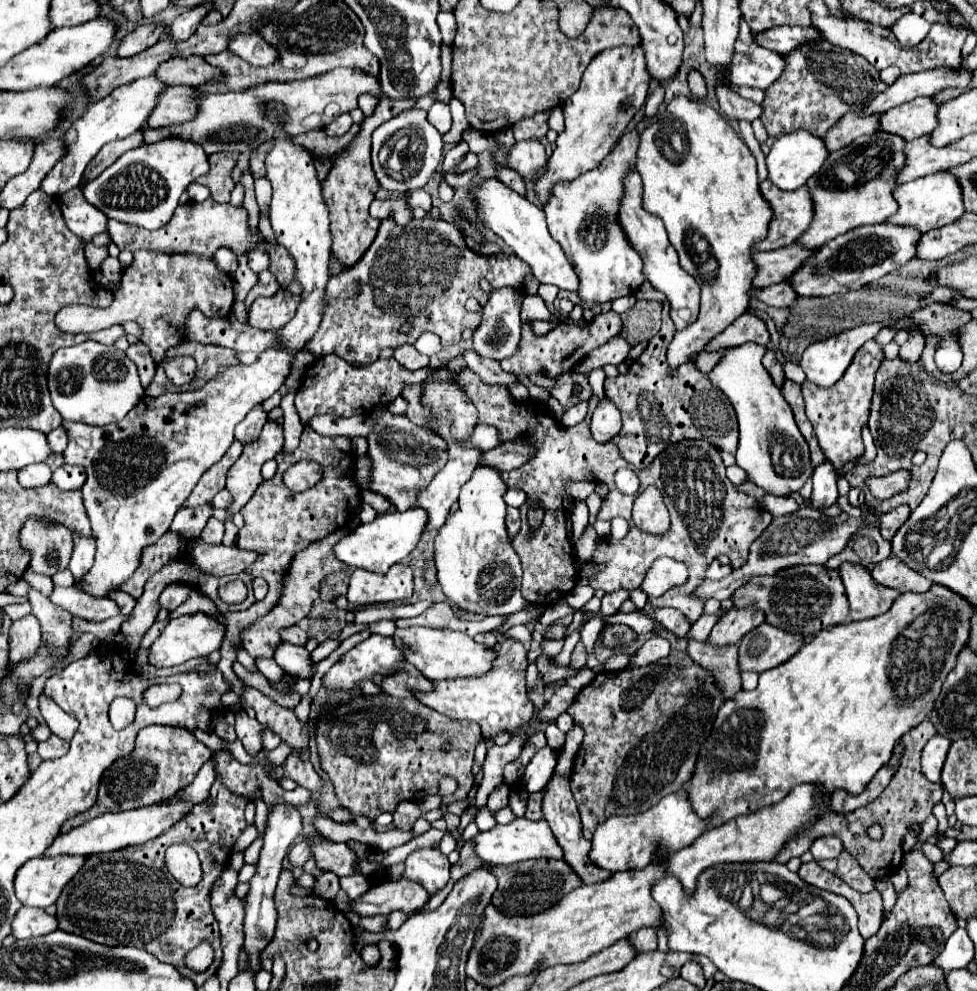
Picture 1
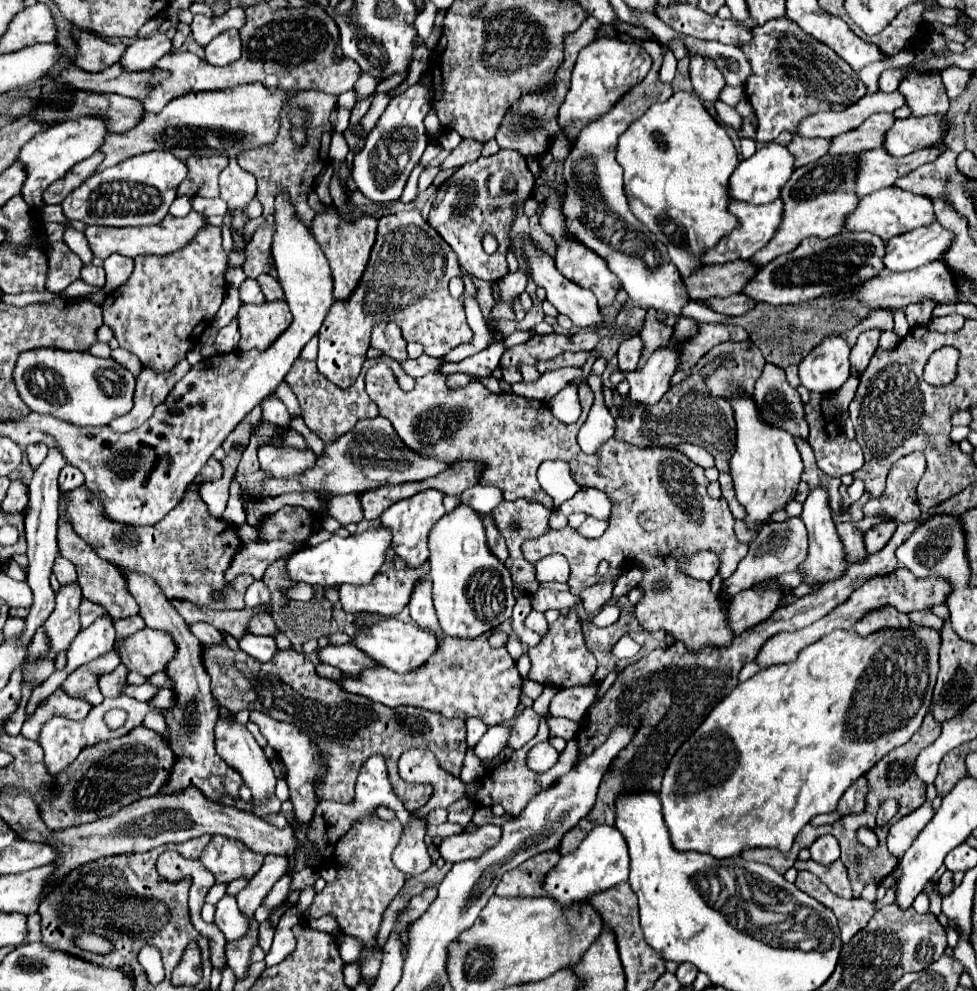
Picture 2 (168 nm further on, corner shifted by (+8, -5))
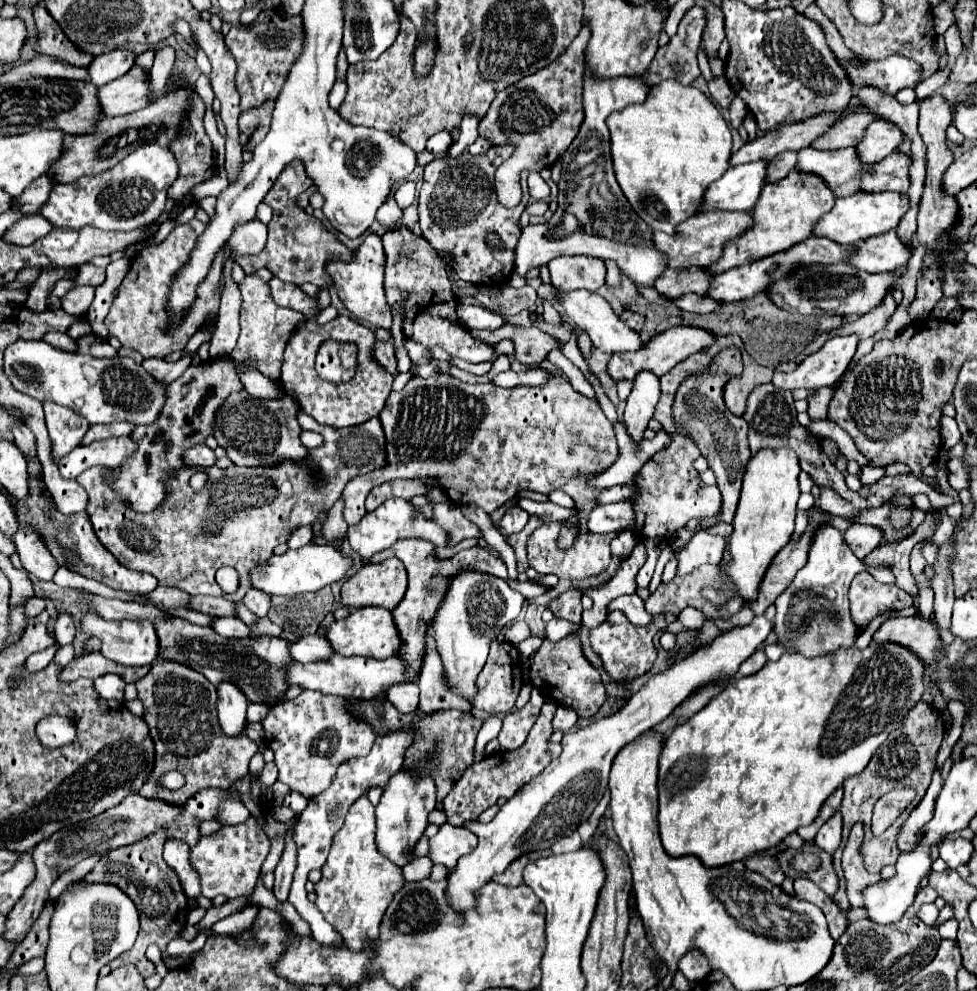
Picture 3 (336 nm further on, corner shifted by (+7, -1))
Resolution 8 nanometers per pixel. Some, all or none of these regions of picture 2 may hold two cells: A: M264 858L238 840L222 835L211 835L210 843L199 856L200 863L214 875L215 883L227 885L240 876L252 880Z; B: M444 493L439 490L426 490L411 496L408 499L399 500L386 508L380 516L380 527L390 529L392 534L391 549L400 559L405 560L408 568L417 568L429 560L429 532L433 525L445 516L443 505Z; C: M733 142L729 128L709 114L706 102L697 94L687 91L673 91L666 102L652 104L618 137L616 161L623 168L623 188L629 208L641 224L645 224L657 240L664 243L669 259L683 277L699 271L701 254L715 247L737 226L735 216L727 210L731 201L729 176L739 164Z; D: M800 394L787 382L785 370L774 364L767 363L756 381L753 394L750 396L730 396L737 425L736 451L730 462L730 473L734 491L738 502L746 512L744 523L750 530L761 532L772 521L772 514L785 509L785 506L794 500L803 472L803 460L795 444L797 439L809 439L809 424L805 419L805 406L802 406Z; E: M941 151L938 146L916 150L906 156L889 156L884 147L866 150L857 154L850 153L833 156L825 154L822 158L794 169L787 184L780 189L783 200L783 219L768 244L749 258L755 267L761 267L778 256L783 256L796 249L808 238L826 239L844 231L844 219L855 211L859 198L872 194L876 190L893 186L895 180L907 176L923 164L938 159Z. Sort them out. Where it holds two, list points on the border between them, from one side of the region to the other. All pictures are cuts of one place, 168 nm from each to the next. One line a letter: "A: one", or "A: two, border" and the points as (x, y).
A: one
B: one
C: one
D: two, border (750, 395), (759, 415), (768, 424), (787, 431), (795, 440)
E: two, border (856, 154), (854, 191), (859, 197)

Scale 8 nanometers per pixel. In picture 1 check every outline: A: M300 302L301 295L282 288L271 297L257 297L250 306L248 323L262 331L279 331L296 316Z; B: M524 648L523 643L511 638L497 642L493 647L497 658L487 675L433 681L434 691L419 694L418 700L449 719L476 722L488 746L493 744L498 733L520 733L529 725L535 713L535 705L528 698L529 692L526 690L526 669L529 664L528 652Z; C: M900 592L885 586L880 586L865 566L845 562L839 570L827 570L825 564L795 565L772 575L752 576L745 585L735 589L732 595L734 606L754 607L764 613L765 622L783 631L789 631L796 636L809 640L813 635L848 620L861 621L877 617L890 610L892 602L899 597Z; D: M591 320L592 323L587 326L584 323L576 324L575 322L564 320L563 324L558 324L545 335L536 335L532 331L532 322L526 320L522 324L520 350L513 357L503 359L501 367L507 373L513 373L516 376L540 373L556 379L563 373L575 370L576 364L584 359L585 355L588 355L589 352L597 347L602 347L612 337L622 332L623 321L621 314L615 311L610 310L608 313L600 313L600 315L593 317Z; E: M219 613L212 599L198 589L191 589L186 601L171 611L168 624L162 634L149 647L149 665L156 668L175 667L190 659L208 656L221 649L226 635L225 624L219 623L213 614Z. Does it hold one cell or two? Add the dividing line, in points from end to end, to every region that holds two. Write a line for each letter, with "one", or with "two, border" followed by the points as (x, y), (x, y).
A: one
B: one
C: two, border (838, 570), (837, 573), (841, 578), (847, 598), (848, 616), (850, 618)
D: one
E: two, border (212, 615), (203, 611), (196, 611), (191, 614), (181, 614), (170, 618)

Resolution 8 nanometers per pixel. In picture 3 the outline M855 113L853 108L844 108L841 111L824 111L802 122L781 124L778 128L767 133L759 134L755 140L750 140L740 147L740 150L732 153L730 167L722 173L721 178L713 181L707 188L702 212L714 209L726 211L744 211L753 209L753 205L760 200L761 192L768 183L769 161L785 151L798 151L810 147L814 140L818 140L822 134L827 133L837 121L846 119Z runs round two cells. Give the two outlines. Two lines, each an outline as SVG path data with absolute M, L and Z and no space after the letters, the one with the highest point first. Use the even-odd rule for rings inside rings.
M846 107L841 109L841 111L820 112L820 114L802 120L802 122L781 124L773 131L759 134L759 137L755 138L755 140L750 140L749 143L745 143L741 146L740 150L732 153L730 166L746 164L747 162L757 160L770 161L775 158L775 156L778 156L785 151L798 151L810 147L814 140L818 140L822 134L827 133L834 124L837 124L837 121L844 120L847 116L853 113L855 113L853 108Z
M768 160L730 166L721 178L708 186L702 212L714 209L750 211L768 183L768 169Z

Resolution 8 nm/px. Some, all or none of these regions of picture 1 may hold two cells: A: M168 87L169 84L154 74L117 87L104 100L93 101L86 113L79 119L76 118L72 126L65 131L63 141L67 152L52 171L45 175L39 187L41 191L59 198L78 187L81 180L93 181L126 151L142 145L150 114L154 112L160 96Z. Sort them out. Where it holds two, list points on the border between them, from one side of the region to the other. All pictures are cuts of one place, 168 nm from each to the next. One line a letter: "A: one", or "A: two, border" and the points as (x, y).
A: two, border (145, 128), (139, 128), (122, 138), (108, 142), (85, 167), (82, 174), (83, 179)

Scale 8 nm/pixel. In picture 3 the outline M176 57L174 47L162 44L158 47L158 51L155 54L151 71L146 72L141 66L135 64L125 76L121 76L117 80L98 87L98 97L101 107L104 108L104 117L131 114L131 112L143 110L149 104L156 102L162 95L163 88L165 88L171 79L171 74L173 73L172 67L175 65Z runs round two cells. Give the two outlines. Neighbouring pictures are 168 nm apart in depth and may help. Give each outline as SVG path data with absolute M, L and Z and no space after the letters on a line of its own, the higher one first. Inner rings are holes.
M162 44L158 47L155 54L152 69L149 71L151 76L151 104L156 102L162 95L162 90L171 79L173 73L172 67L176 59L174 47Z
M135 64L125 76L98 87L104 117L131 114L148 107L152 94L150 80L149 72Z

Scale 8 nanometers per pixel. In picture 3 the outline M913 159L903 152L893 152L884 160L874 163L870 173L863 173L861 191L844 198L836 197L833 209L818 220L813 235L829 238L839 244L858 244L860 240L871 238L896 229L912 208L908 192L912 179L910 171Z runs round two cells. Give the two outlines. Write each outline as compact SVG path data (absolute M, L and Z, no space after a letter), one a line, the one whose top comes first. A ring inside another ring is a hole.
M893 152L884 160L874 163L870 173L863 173L861 191L865 192L908 192L912 179L910 171L913 159L903 152Z
M859 191L844 198L836 197L833 209L818 220L813 235L829 238L839 244L858 244L860 240L871 238L896 229L912 208L909 195L900 192Z

